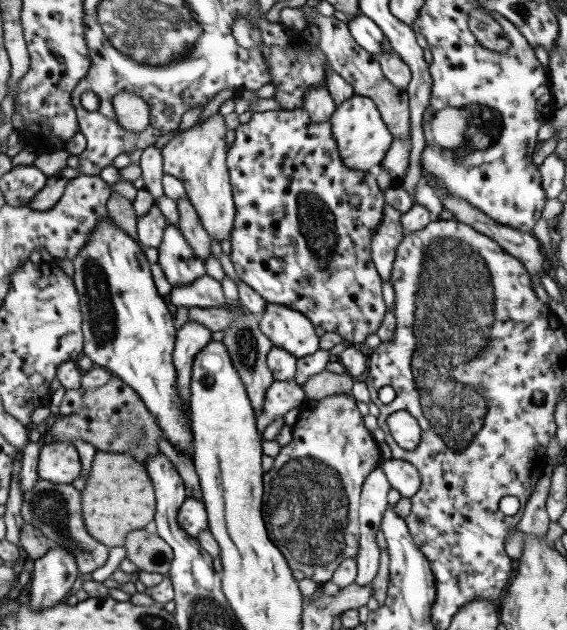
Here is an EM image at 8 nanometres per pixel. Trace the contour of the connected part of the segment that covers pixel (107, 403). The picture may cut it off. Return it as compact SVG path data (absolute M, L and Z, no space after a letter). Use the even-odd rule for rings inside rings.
M112 375L110 381L101 388L90 390L83 389L83 406L79 412L69 414L67 416L59 416L49 421L45 427L45 435L57 436L59 441L74 442L75 438L81 438L99 451L112 453L127 453L133 458L136 458L140 463L143 463L157 451L160 450L158 444L161 439L166 439L166 434L162 433L158 422L150 410L147 410L145 403L137 393L131 389L126 382L123 382L119 377Z

